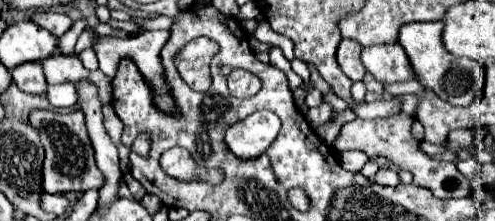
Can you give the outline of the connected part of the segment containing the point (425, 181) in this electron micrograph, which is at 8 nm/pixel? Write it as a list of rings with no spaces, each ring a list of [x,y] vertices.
[[[399,113],[395,117],[389,117],[389,119],[355,119],[355,121],[345,123],[341,127],[339,137],[335,139],[335,149],[337,151],[359,149],[369,159],[371,157],[385,157],[395,167],[399,167],[403,171],[409,171],[413,175],[413,183],[419,185],[419,187],[431,189],[437,199],[471,195],[471,189],[473,189],[471,181],[467,177],[463,177],[453,163],[439,161],[439,159],[429,157],[427,153],[421,151],[419,141],[411,135],[411,125],[413,125],[413,119],[405,113]]]

